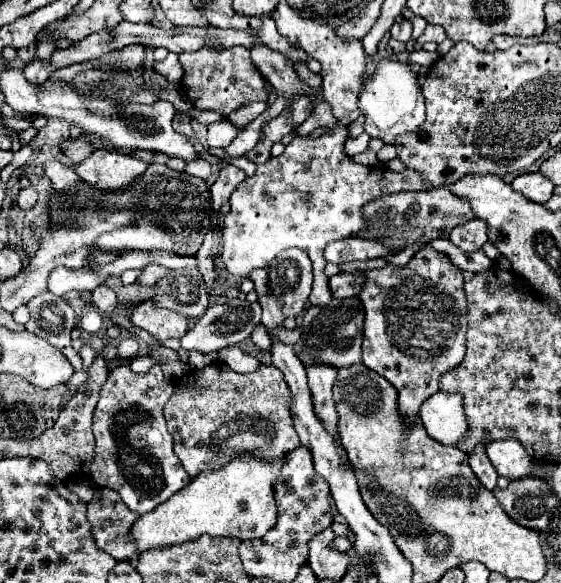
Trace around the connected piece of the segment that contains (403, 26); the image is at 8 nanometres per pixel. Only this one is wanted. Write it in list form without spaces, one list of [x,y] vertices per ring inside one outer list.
[[[402,20],[402,22],[398,22],[390,28],[390,36],[398,38],[398,40],[404,40],[404,42],[410,40],[410,34],[412,34],[412,24],[408,20]]]

